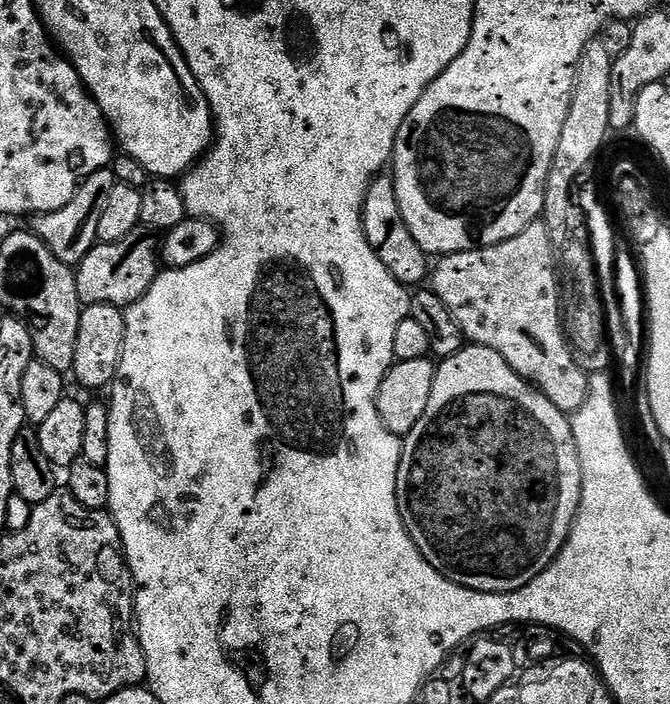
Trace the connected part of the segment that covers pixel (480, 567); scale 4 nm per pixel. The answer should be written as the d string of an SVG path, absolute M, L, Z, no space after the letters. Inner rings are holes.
M465 346L461 352L453 356L443 357L439 361L434 390L430 390L430 403L422 418L418 418L418 426L410 430L410 434L403 437L402 458L398 466L398 482L396 483L396 501L404 529L418 546L418 550L434 566L434 570L441 572L450 582L466 586L470 590L479 592L517 592L522 586L534 582L542 570L546 570L554 562L554 558L568 541L572 523L580 509L582 498L582 466L578 458L576 439L572 433L571 419L550 398L546 398L533 388L527 380L523 380L506 361L494 350L479 346Z

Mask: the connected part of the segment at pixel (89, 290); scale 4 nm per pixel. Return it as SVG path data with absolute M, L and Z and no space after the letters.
M143 226L130 230L130 234L118 242L97 242L90 254L86 254L86 258L82 258L82 262L74 268L81 305L113 304L116 308L126 310L138 302L138 298L150 290L162 271L161 243L161 233Z

